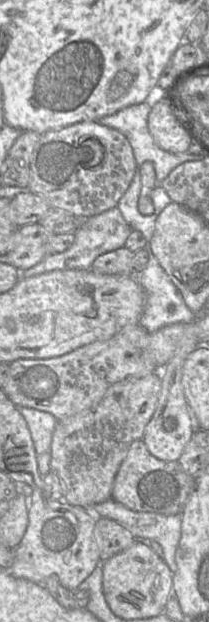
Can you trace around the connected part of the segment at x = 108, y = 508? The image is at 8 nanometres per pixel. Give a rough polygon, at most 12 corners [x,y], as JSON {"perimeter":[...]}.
{"perimeter":[[112,498],[92,507],[135,539],[159,543],[176,572],[181,513],[133,511]]}

